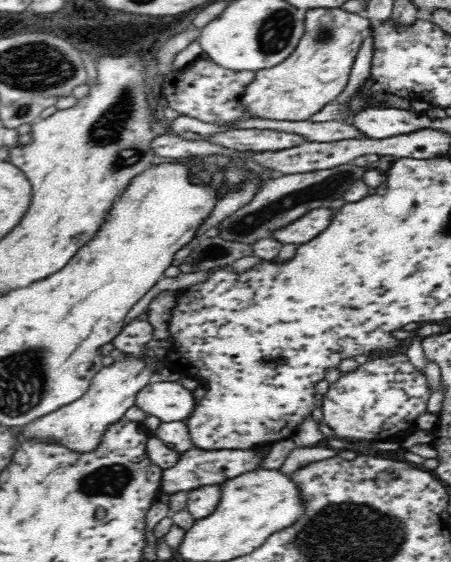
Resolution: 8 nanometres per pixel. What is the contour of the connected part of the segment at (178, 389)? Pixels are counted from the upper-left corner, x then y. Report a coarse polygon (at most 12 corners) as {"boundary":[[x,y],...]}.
{"boundary":[[178,381],[150,383],[135,404],[162,422],[187,421],[198,401]]}

